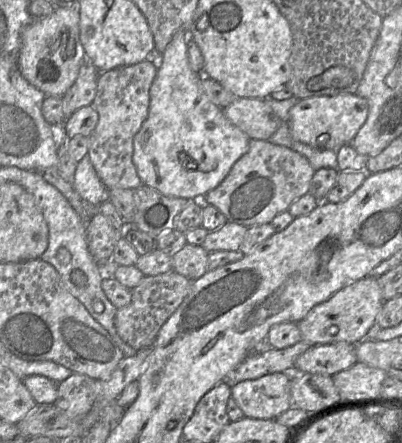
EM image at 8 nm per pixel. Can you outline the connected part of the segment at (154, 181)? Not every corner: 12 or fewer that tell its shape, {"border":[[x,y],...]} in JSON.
{"border":[[188,31],[133,139],[142,184],[201,200],[250,138],[203,90]]}

